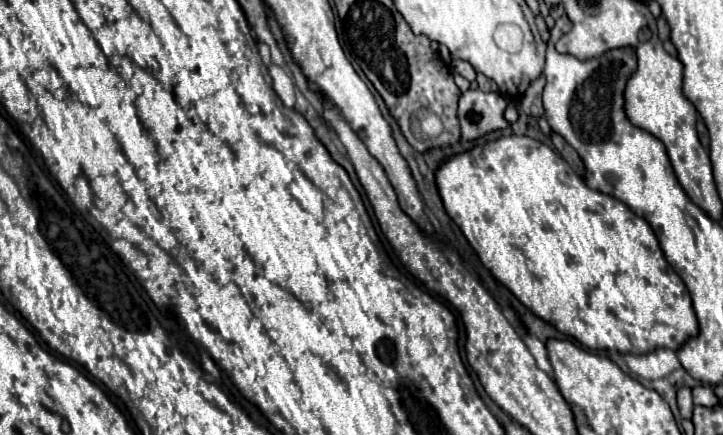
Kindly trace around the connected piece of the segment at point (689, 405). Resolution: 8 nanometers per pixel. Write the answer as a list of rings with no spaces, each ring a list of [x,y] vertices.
[[[680,387],[678,389],[678,409],[680,409],[682,419],[692,419],[694,401],[692,401],[692,389],[690,387]]]

